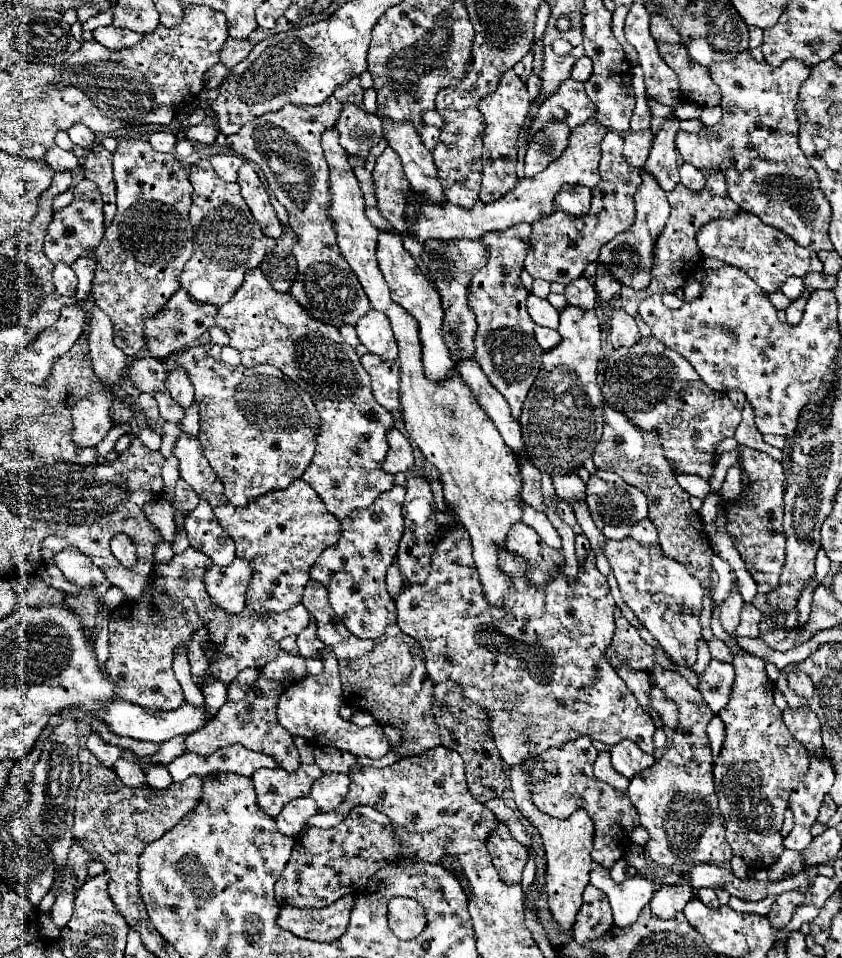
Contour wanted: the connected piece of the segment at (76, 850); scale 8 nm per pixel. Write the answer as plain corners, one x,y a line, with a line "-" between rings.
74,842
70,848
68,862
78,878
78,886
82,886
82,882
86,882
86,878
88,878
88,862
90,860
92,860
90,854
86,854
86,850
82,850
82,846
78,846
78,842

